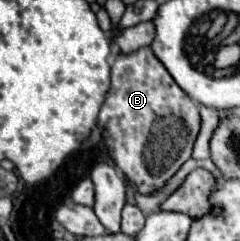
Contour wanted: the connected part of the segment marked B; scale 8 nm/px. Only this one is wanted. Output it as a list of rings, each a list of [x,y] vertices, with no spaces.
[[[150,46],[130,54],[116,54],[112,88],[100,108],[98,126],[102,128],[108,156],[140,194],[154,194],[192,158],[200,124],[198,104],[174,82]]]

